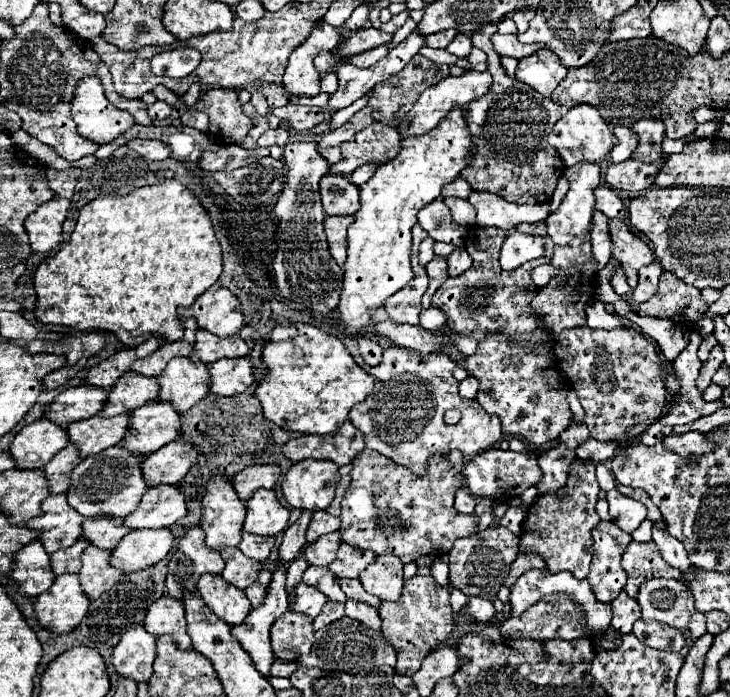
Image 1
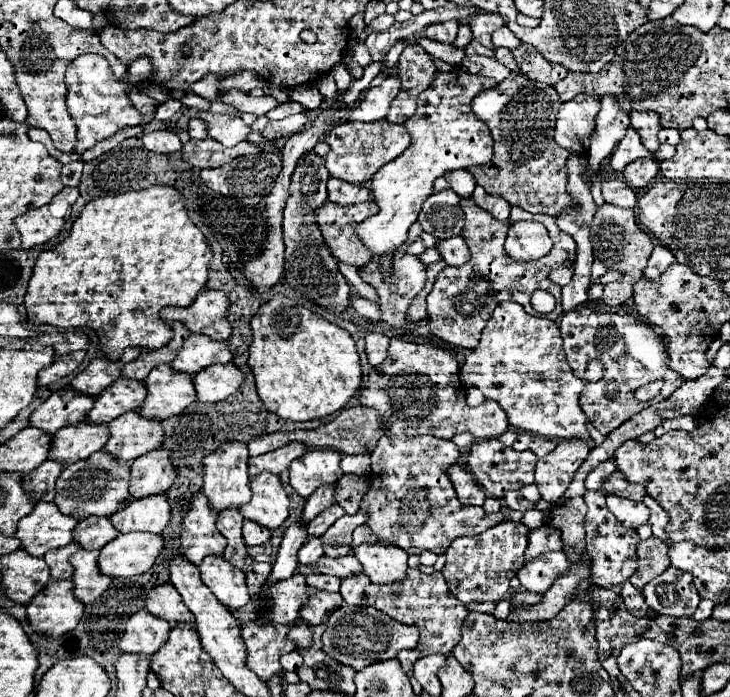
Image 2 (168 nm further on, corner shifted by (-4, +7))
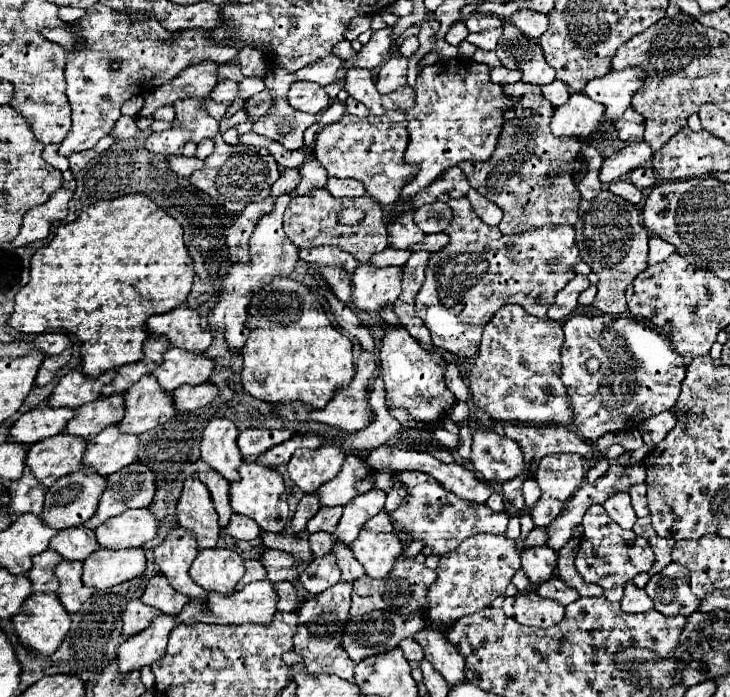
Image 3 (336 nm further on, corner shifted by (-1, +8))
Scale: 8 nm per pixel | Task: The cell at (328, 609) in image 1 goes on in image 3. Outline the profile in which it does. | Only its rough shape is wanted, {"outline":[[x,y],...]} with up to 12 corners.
{"outline":[[277,582],[277,608],[281,612],[297,610],[295,588],[291,582]]}

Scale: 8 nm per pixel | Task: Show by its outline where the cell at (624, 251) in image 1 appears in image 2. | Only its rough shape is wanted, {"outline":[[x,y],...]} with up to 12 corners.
{"outline":[[604,203],[592,221],[594,257],[624,279],[602,301],[632,297],[654,241],[632,209]]}

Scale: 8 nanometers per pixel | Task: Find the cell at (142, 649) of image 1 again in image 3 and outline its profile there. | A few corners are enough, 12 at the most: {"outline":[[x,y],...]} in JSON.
{"outline":[[129,600],[123,612],[123,636],[147,628],[157,608]]}

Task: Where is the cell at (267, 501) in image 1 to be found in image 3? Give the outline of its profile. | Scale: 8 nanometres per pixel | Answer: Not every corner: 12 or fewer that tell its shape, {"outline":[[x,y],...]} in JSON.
{"outline":[[257,462],[239,466],[233,512],[261,530],[285,532],[289,506],[281,474]]}

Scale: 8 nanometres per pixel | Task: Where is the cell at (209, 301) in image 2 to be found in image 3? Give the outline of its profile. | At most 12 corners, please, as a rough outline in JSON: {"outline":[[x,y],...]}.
{"outline":[[175,308],[145,322],[171,348],[205,352],[213,336],[191,308]]}

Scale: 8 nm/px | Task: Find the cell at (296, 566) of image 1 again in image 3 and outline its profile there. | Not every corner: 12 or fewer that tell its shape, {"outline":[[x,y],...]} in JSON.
{"outline":[[327,532],[311,534],[311,550],[315,556],[329,554],[333,536]]}

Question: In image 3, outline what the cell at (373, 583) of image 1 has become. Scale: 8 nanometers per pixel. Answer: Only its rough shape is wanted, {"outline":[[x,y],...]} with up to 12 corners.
{"outline":[[361,530],[355,558],[371,578],[383,578],[403,550],[399,538]]}

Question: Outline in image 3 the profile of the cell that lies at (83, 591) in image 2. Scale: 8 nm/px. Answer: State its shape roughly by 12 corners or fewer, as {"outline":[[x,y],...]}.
{"outline":[[59,562],[57,596],[75,614],[91,588],[83,588],[81,562]]}

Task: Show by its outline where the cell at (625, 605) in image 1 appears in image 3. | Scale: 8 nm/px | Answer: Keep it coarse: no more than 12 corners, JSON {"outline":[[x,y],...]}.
{"outline":[[627,582],[621,608],[625,612],[647,612],[653,600],[645,590]]}

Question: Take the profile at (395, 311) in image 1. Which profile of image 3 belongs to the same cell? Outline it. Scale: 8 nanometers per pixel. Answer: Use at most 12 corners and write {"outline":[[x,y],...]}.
{"outline":[[359,264],[351,302],[379,312],[401,292],[401,268]]}

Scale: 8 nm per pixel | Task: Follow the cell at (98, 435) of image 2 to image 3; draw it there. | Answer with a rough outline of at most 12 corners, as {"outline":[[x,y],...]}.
{"outline":[[55,436],[27,450],[43,484],[77,472],[87,442]]}

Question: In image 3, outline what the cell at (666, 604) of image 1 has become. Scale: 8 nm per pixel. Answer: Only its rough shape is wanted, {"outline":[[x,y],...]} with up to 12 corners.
{"outline":[[677,562],[655,574],[645,592],[665,616],[689,616],[699,598]]}

